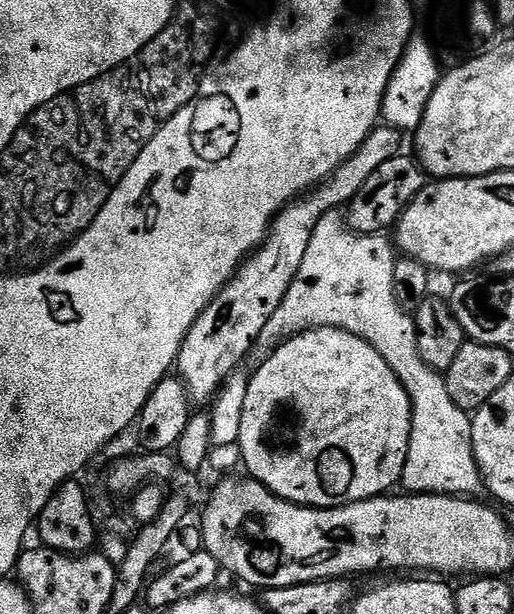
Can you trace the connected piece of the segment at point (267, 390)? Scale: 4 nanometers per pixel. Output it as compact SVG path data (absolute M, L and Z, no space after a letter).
M322 326L319 330L306 330L302 334L286 339L275 347L269 360L263 362L251 373L248 384L248 396L244 396L244 416L240 416L240 436L237 449L242 450L242 462L246 465L245 473L255 478L257 482L266 485L273 494L285 498L288 502L297 502L299 506L325 508L327 506L347 506L349 502L366 502L369 498L385 495L393 486L397 487L402 481L404 464L408 460L408 444L412 432L412 412L410 397L400 384L396 372L384 364L384 356L372 348L360 336L350 334L346 330L337 330Z

